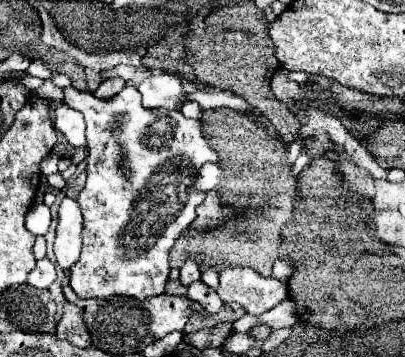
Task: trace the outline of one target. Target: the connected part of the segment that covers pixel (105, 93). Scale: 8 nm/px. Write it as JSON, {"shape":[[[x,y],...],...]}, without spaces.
{"shape":[[[110,78],[110,80],[104,80],[94,94],[96,94],[96,98],[100,98],[100,100],[110,100],[110,98],[116,96],[122,88],[124,88],[124,80],[122,80],[122,78]]]}

